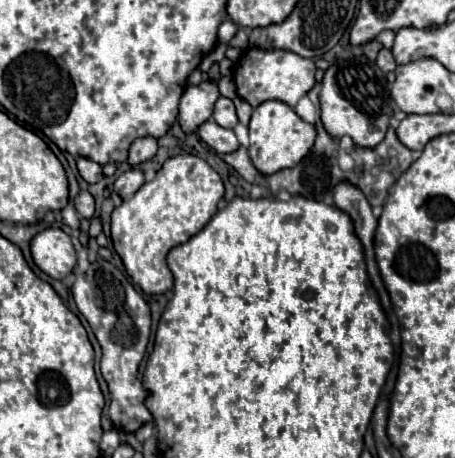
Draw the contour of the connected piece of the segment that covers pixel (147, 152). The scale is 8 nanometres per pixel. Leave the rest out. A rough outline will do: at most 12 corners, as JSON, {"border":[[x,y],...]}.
{"border":[[138,138],[130,146],[128,164],[138,166],[154,158],[154,138]]}

